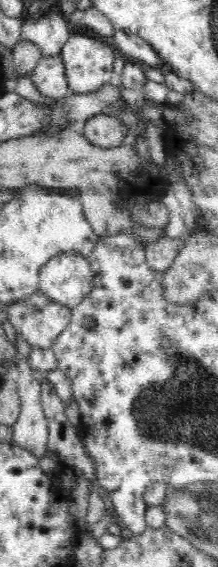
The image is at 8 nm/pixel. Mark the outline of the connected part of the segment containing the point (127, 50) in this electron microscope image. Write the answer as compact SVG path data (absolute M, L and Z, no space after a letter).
M114 27L112 39L106 39L104 43L106 45L116 45L118 51L122 55L126 55L126 59L136 59L136 61L139 61L145 67L160 67L163 69L160 54L146 40L138 38L132 33L124 33Z

